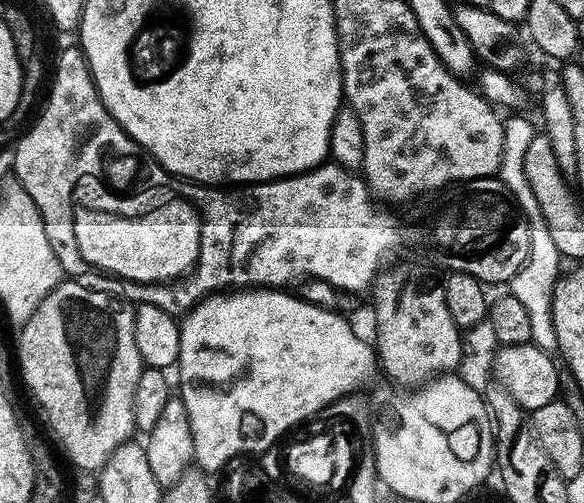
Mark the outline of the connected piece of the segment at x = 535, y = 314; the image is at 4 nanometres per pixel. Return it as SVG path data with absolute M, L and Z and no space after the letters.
M509 115L504 118L503 155L499 176L502 183L515 194L519 207L529 221L531 247L529 257L525 260L525 266L513 277L511 295L515 299L519 299L519 303L523 303L523 307L531 319L532 344L536 345L538 349L553 351L557 349L557 336L553 322L553 286L559 280L557 268L563 264L563 258L551 239L551 231L547 231L545 220L539 211L539 203L535 203L535 195L531 195L531 183L527 183L527 175L523 175L523 159L527 155L527 147L535 135L535 129L527 118L519 116L523 115Z

